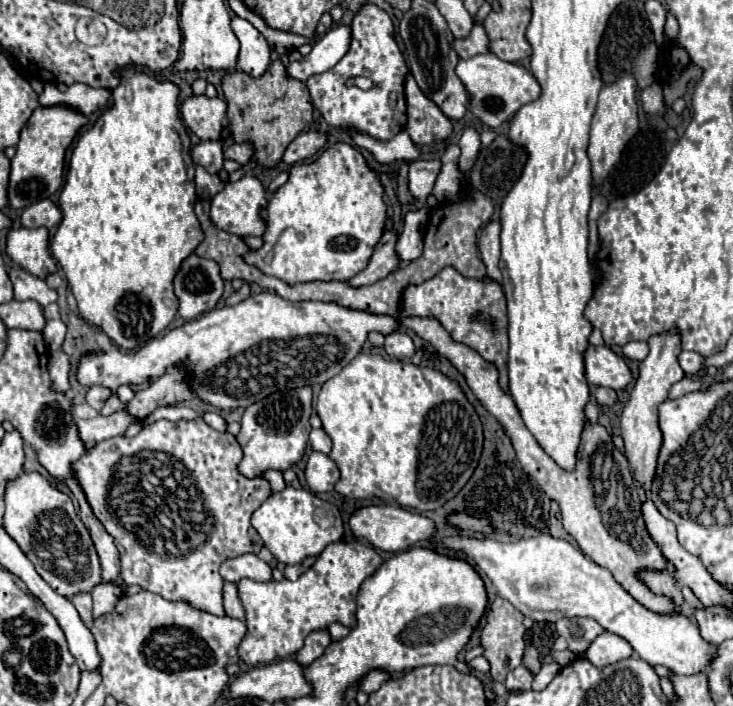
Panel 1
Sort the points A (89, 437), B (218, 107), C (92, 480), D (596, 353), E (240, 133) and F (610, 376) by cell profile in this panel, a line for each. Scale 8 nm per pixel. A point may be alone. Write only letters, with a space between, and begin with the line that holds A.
A
B
C
D F
E

